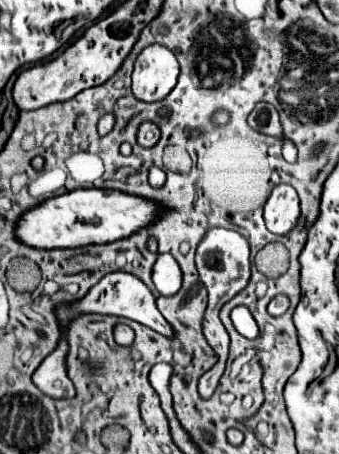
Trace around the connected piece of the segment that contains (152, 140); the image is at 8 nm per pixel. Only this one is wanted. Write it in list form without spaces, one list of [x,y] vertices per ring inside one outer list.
[[[144,121],[138,127],[138,133],[136,133],[138,145],[142,145],[142,147],[154,147],[158,143],[158,139],[160,139],[160,129],[152,121]]]

